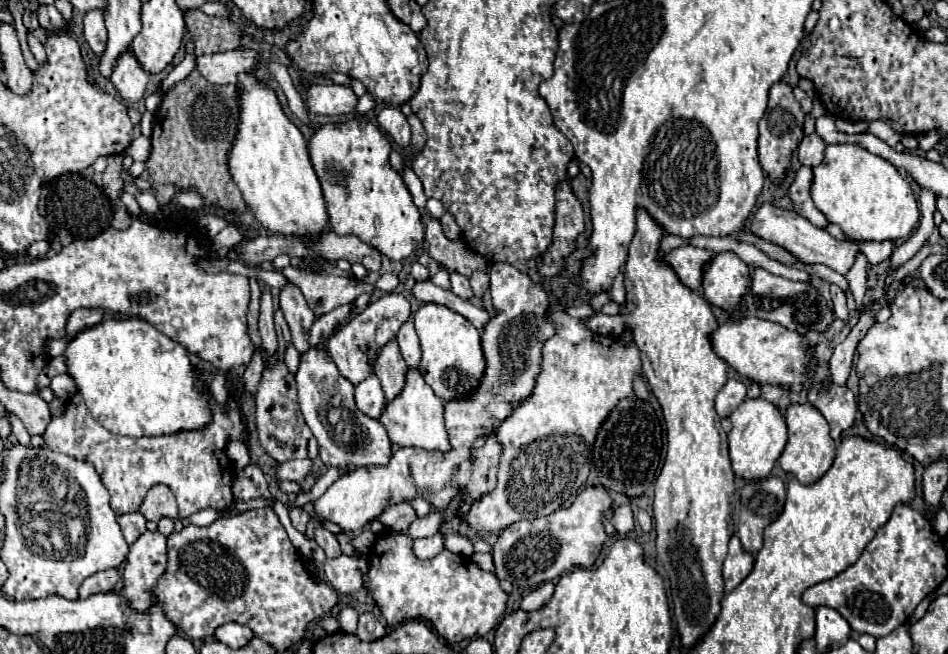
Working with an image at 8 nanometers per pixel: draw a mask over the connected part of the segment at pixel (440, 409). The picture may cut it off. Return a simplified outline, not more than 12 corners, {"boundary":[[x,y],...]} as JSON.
{"boundary":[[418,369],[378,419],[392,445],[448,451],[444,401]]}

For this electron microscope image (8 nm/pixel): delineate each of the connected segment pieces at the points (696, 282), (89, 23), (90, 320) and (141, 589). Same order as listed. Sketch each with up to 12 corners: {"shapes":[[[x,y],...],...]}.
{"shapes":[[[678,247],[662,255],[676,277],[692,291],[712,251]],[[102,9],[84,15],[84,37],[96,55],[106,49]],[[76,309],[68,317],[66,335],[100,323],[104,309]],[[144,531],[130,545],[120,595],[148,613],[166,561],[166,537]]]}

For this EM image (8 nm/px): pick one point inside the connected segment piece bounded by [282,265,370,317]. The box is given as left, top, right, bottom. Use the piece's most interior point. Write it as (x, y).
(323, 291)

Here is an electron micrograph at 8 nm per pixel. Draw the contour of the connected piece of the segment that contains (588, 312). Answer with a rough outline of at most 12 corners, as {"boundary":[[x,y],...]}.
{"boundary":[[590,303],[568,307],[572,317],[594,317],[596,311]]}

